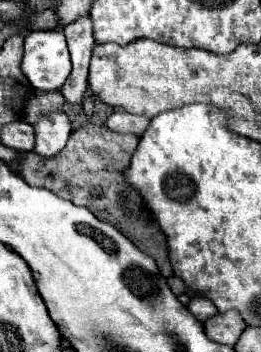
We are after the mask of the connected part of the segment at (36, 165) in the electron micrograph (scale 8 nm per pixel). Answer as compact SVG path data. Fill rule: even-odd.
M85 124L71 132L67 146L51 158L43 158L35 152L23 152L17 164L19 176L29 186L41 186L57 194L59 198L71 200L77 206L89 208L99 220L109 222L119 232L123 232L137 248L147 252L159 264L161 276L173 276L173 266L169 260L167 238L159 224L153 220L151 212L143 204L141 194L127 184L125 170L137 150L139 136L121 134L105 128L105 124Z

